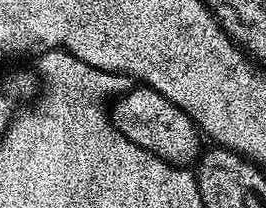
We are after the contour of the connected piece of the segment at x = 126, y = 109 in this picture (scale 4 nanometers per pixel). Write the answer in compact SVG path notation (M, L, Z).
M136 87L126 90L122 95L114 98L109 112L111 121L117 127L117 131L121 131L130 141L137 143L137 147L145 147L145 151L152 152L153 155L159 156L175 166L191 167L198 162L201 152L201 144L199 145L201 130L199 126L195 124L195 120L182 107L175 105L169 99L165 99L165 95L161 95L156 89Z

